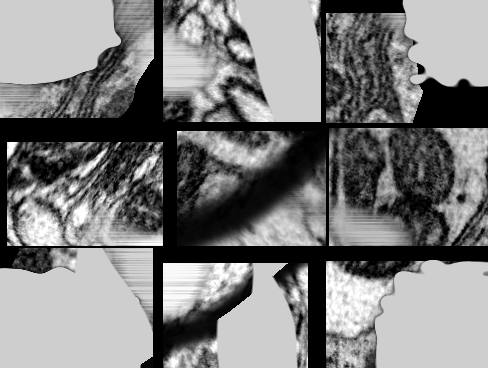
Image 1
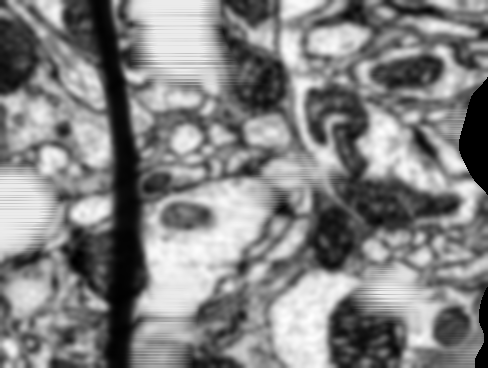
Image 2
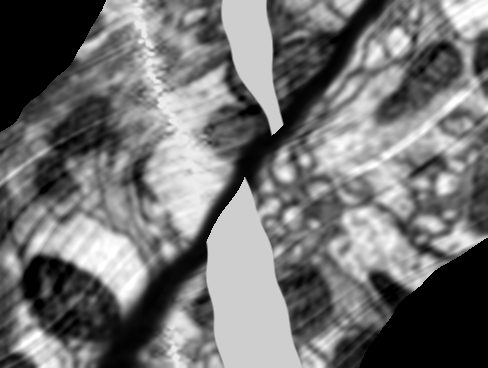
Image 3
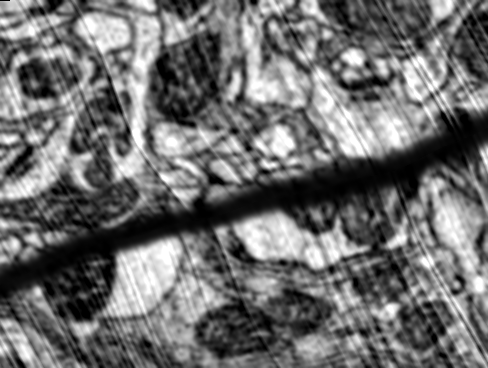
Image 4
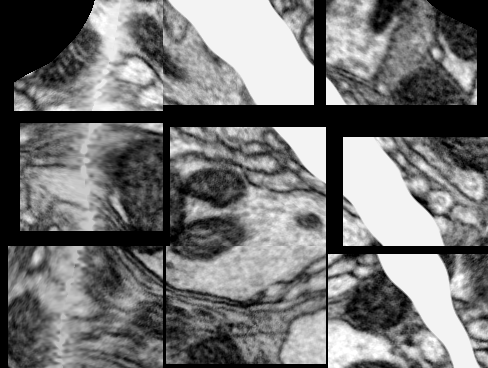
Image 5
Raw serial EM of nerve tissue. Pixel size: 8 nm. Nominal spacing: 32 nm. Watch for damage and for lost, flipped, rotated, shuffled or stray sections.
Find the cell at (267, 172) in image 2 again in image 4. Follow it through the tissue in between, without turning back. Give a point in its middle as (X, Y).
(176, 177)

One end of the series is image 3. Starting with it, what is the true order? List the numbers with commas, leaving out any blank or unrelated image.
3, 5, 1, 4, 2

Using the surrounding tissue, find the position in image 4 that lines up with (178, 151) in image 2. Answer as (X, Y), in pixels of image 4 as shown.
(285, 153)

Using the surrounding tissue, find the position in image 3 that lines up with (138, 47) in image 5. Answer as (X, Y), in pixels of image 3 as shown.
(423, 49)

